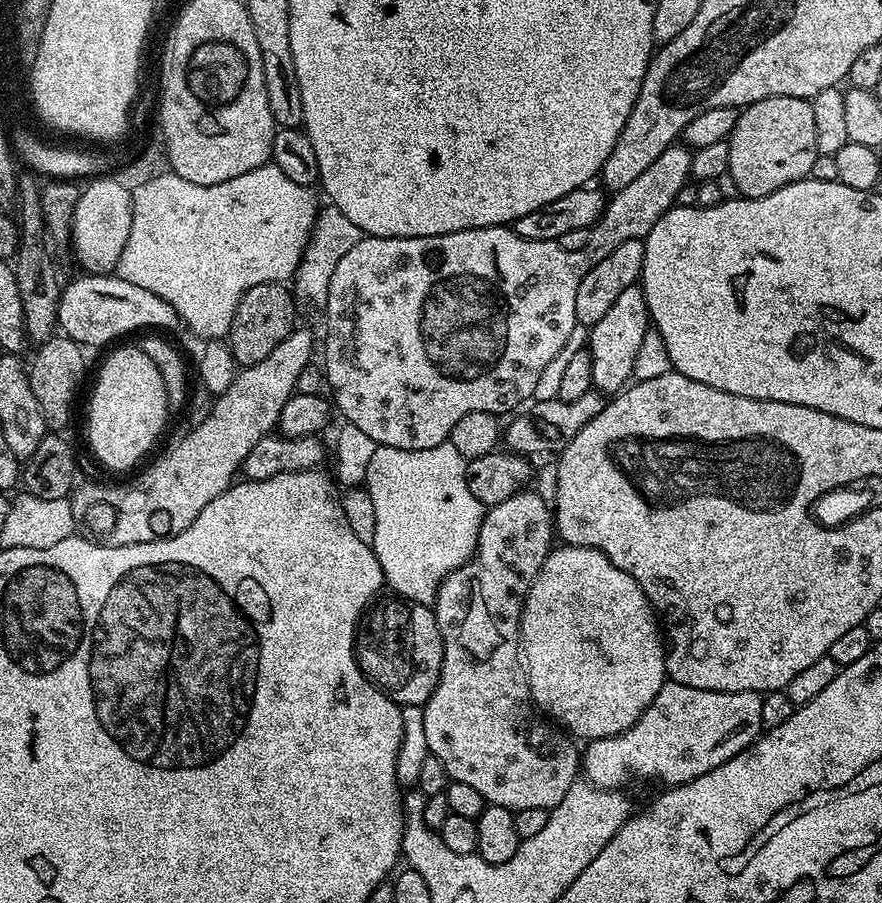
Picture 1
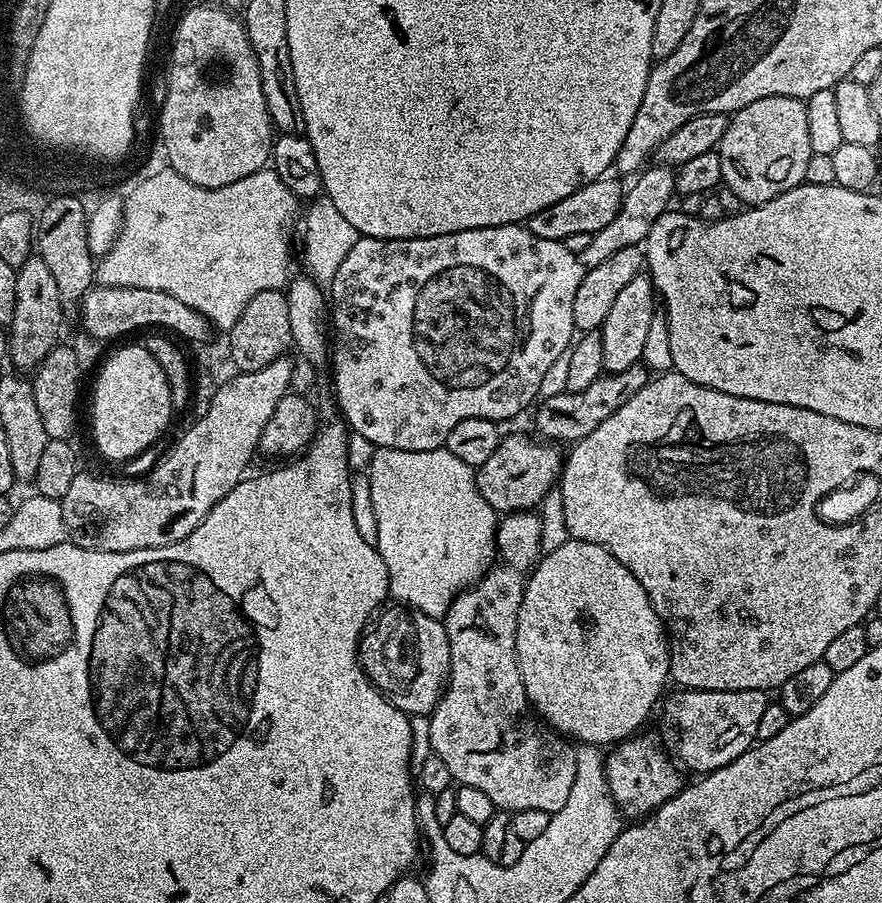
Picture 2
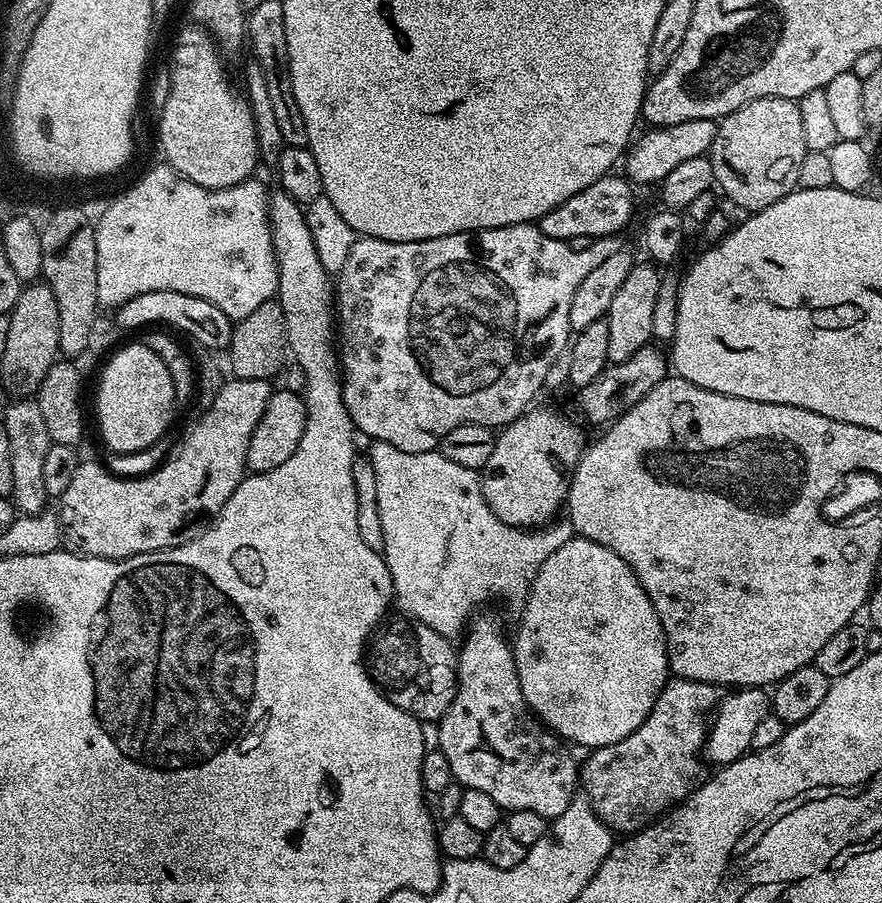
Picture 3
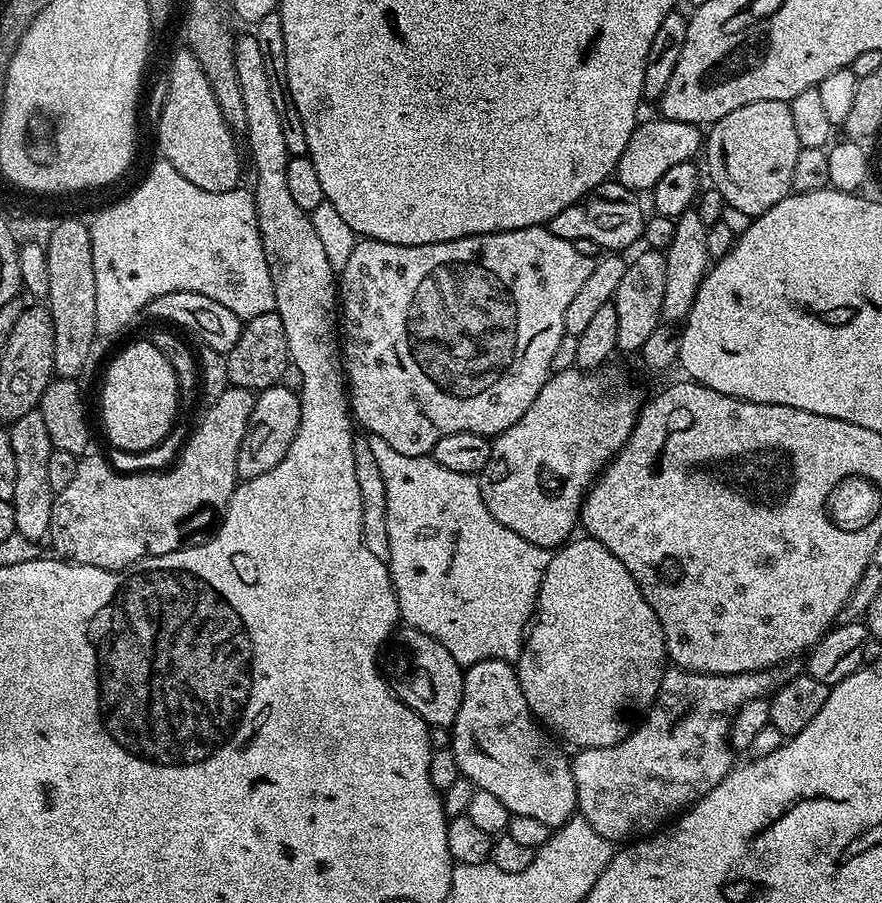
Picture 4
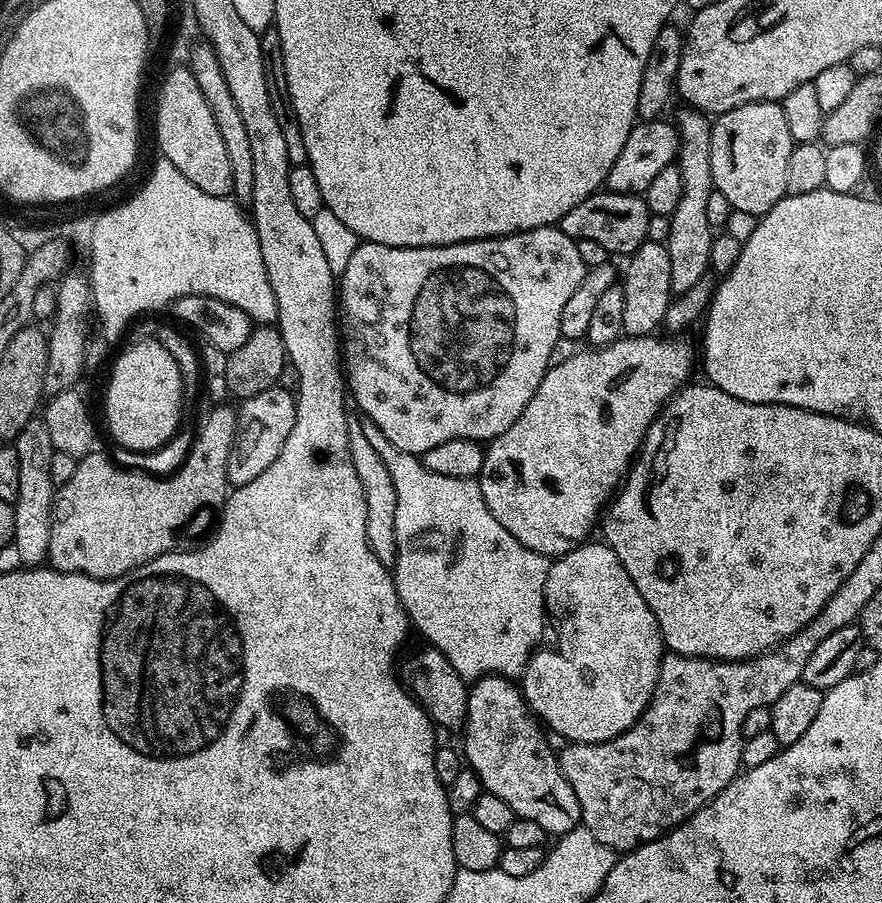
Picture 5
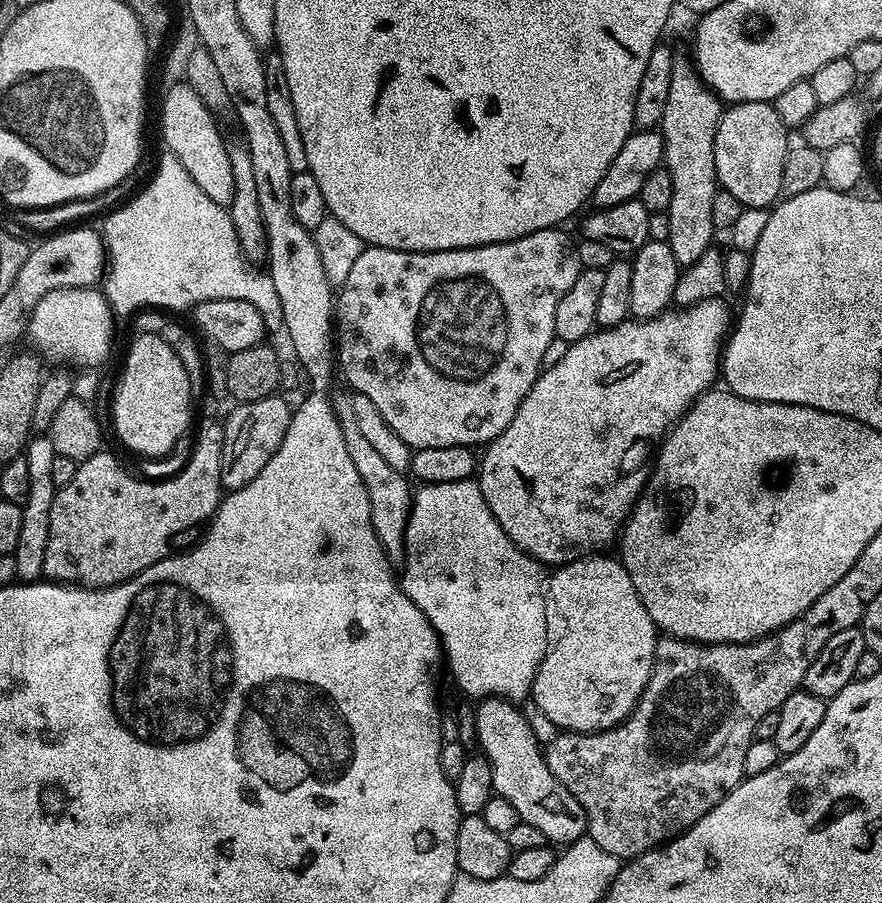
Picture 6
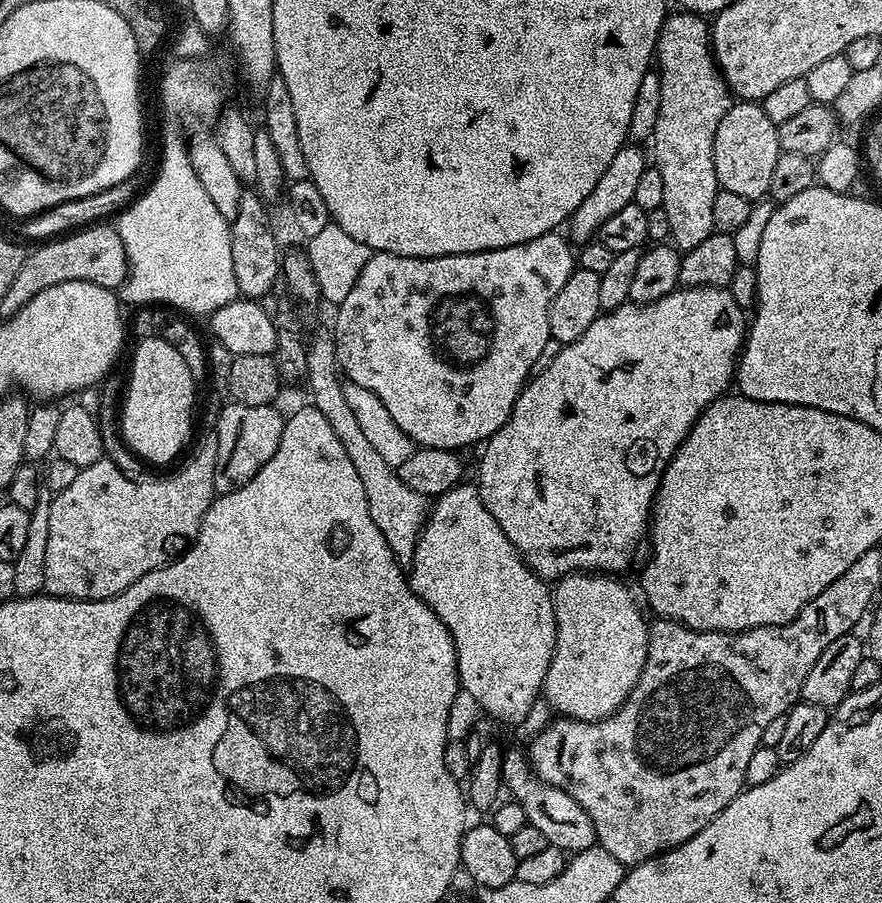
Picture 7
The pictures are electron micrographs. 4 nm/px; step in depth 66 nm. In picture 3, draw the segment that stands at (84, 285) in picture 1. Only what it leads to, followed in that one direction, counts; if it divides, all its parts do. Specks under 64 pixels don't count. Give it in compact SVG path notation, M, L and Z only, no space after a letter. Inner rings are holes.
M154 290L130 298L125 304L119 305L115 312L116 324L120 328L140 328L139 330L147 329L149 326L177 328L172 330L177 333L185 332L190 339L197 340L204 350L216 350L212 348L224 350L232 343L234 321L226 314L222 314L222 310L214 306L214 302L206 302L206 298L194 298L190 294L178 294L174 290Z

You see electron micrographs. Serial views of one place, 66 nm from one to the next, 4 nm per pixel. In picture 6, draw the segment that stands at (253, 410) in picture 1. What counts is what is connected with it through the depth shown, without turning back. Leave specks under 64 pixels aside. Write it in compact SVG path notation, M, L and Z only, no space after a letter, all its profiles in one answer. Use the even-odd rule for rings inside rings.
M223 423L202 425L192 457L185 462L184 469L169 480L143 480L140 476L131 476L120 465L119 458L108 450L79 461L74 478L70 478L66 486L57 488L50 506L50 538L46 542L44 576L49 581L78 588L113 588L115 584L142 574L142 570L154 566L154 562L191 549L220 509L223 441Z

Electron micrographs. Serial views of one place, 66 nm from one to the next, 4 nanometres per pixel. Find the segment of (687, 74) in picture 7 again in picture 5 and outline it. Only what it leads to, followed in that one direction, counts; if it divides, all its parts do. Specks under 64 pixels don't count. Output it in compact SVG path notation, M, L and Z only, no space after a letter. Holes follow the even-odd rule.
M686 110L678 119L680 151L678 167L682 174L682 198L667 221L668 237L666 243L670 254L670 282L673 293L685 292L703 279L710 270L711 246L714 229L706 220L706 204L713 190L710 174L710 134L712 125L709 117L699 110Z

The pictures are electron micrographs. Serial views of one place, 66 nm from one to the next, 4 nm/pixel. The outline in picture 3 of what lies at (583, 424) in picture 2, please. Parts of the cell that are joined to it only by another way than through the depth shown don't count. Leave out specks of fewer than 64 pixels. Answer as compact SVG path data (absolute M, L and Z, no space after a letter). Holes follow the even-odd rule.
M649 346L638 350L638 354L630 354L626 362L609 363L608 367L602 370L602 374L598 374L594 382L590 382L590 386L579 389L575 393L576 408L581 416L579 419L607 426L613 420L617 420L623 412L630 411L638 402L642 402L642 398L646 398L646 394L650 394L650 390L654 390L658 382L662 382L670 375L669 357L665 349L663 352L660 348L663 347Z

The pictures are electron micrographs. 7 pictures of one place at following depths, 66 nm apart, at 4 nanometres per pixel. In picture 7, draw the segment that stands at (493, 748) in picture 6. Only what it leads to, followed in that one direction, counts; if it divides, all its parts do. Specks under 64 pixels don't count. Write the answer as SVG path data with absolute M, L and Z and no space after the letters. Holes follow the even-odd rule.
M505 751L502 770L504 788L512 791L509 792L511 799L517 800L522 810L526 810L528 823L534 826L534 830L542 830L549 844L561 848L565 854L575 854L587 848L597 847L596 831L594 822L590 822L590 814L586 814L586 810L582 810L582 806L578 806L578 802L574 802L570 794L566 794L560 788L542 783L532 771L528 757L523 751Z

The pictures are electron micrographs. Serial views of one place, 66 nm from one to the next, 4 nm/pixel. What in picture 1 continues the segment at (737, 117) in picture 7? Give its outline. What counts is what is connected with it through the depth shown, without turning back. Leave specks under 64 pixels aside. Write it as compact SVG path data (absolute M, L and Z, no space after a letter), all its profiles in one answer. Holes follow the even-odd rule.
M775 96L748 105L740 112L726 143L730 150L728 172L733 176L741 197L749 200L762 198L774 194L774 190L782 190L782 186L809 179L818 154L811 99Z

